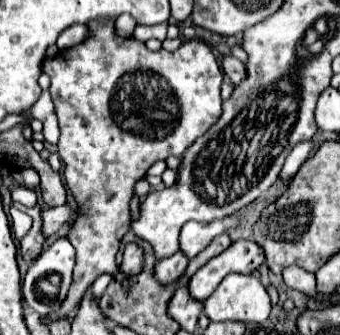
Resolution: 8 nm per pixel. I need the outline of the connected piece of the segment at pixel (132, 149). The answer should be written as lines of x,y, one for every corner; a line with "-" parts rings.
115,18
89,22
89,38
85,38
85,42
79,42
69,50
61,50
55,58
45,60
41,66
41,70
51,78
51,98
55,102
61,128
57,148
65,166
65,184
77,202
77,218
67,230
67,238
73,242
77,252
73,284
61,308
55,314
49,314
49,318
65,318
73,308
79,306
85,290
95,282
97,276
105,272
117,272
115,254
131,224
129,200
135,194
135,182
141,180
155,162
167,160
167,156
181,156
221,116
219,88
223,82
223,72
207,42
193,38
185,40
175,52
151,52
133,36
117,38
117,34
113,34
113,22

